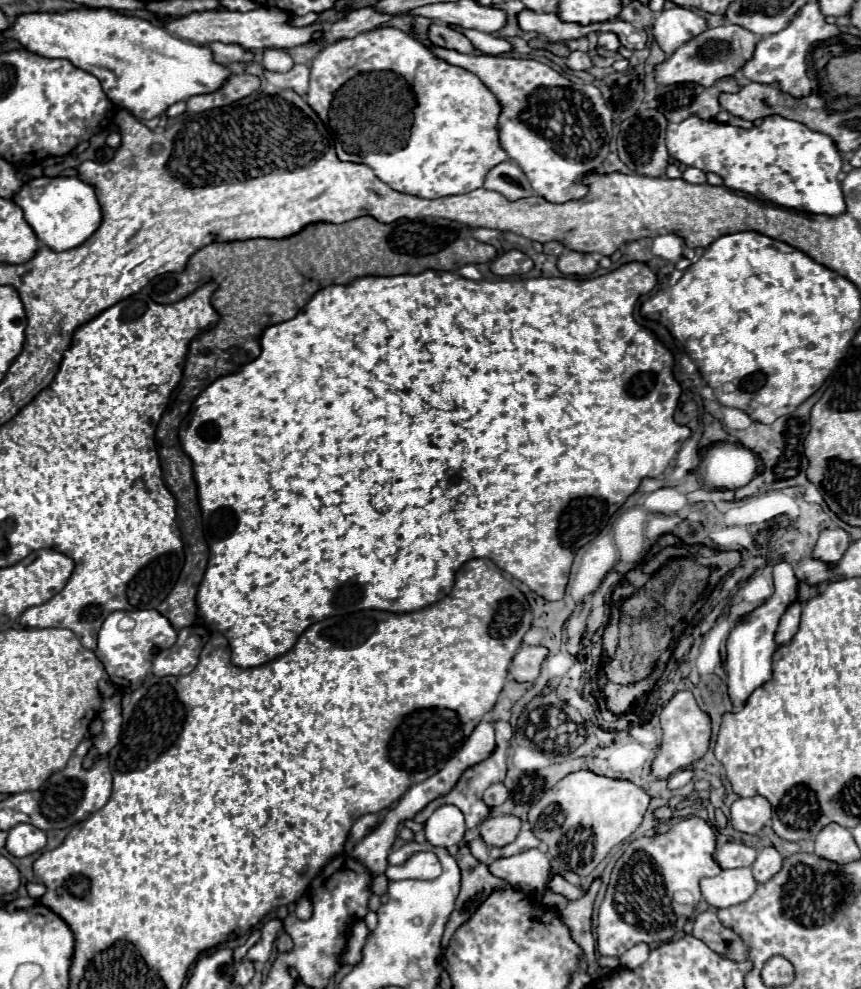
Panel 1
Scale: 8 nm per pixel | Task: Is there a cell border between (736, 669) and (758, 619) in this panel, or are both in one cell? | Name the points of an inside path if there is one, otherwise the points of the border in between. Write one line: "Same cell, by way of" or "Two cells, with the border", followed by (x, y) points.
Same cell, by way of (737, 654)

